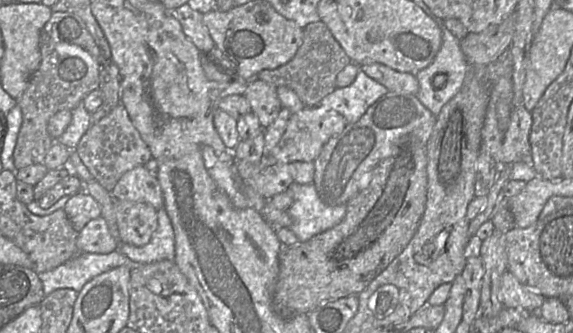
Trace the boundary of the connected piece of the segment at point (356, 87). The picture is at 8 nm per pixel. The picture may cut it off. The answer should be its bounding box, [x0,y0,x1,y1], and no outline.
[316,70,388,123]

